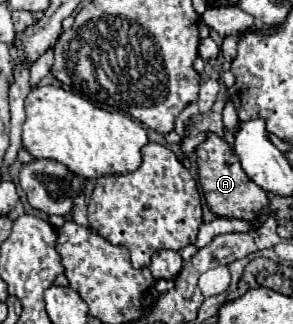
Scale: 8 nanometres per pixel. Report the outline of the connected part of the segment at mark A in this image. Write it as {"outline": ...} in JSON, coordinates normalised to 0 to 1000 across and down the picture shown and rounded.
{"outline":[[[710,407],[703,432],[669,457],[669,494],[676,494],[676,556],[689,568],[703,630],[737,667],[819,673],[819,679],[874,679],[887,648],[922,636],[915,593],[901,593],[887,574],[874,574],[840,543],[840,531],[826,525],[799,463],[751,420]]]}

